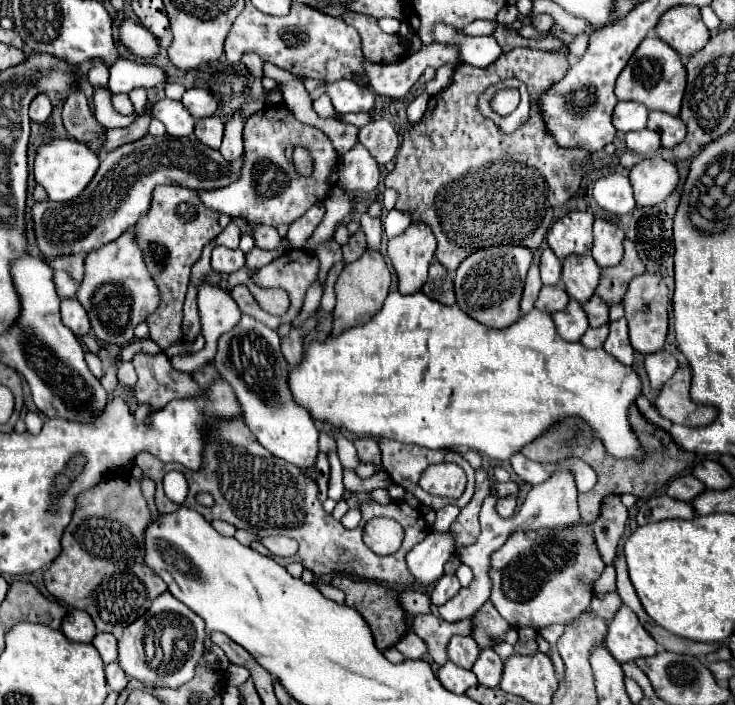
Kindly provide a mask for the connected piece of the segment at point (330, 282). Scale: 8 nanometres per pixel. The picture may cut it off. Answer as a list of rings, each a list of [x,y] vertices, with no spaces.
[[[338,262],[338,264],[330,270],[328,280],[325,282],[323,295],[319,306],[319,308],[325,312],[332,312],[335,307],[336,296],[334,292],[334,285],[336,283],[336,278],[338,278],[338,274],[342,272],[342,266],[344,266],[344,264],[342,264],[342,262]]]

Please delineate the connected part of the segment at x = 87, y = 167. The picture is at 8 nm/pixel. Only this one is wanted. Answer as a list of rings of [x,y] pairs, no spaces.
[[[56,138],[38,148],[36,162],[34,162],[34,176],[36,176],[36,182],[44,186],[50,200],[68,202],[76,198],[90,184],[98,168],[100,168],[98,154],[92,152],[86,144],[78,140],[58,140]]]

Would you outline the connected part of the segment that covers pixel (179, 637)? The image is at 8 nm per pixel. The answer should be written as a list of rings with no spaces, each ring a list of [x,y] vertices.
[[[164,592],[152,600],[152,606],[136,622],[124,628],[124,634],[118,640],[118,652],[118,664],[126,676],[148,686],[178,688],[194,678],[194,668],[202,658],[204,622],[200,622],[188,606]]]

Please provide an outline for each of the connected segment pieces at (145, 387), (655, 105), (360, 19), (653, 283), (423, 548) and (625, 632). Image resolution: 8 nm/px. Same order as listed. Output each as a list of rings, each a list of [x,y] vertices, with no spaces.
[[[164,352],[156,356],[138,354],[132,362],[138,374],[138,382],[134,386],[138,404],[150,404],[152,412],[164,408],[170,400],[202,394],[202,388],[190,374],[172,370],[172,364]]]
[[[648,34],[642,44],[636,48],[626,68],[618,76],[616,96],[618,100],[636,100],[642,102],[648,110],[662,110],[666,114],[678,116],[682,106],[682,96],[686,90],[686,68],[680,54],[662,42],[656,34]]]
[[[346,12],[342,18],[346,24],[358,30],[362,38],[362,52],[368,60],[376,64],[390,64],[406,56],[404,42],[398,42],[398,36],[390,36],[382,32],[376,18],[356,12]]]
[[[650,272],[636,276],[628,286],[622,306],[626,310],[632,348],[640,354],[660,352],[664,348],[666,334],[668,334],[668,288],[666,288],[662,276],[650,274]]]
[[[432,530],[416,548],[412,548],[406,556],[408,570],[416,578],[416,586],[430,586],[438,578],[442,578],[444,564],[454,556],[456,542],[454,534]]]
[[[622,606],[622,610],[610,622],[604,646],[620,664],[658,652],[658,644],[644,630],[644,626],[640,626],[640,620],[636,614],[632,614],[632,610],[628,610],[628,606]]]

